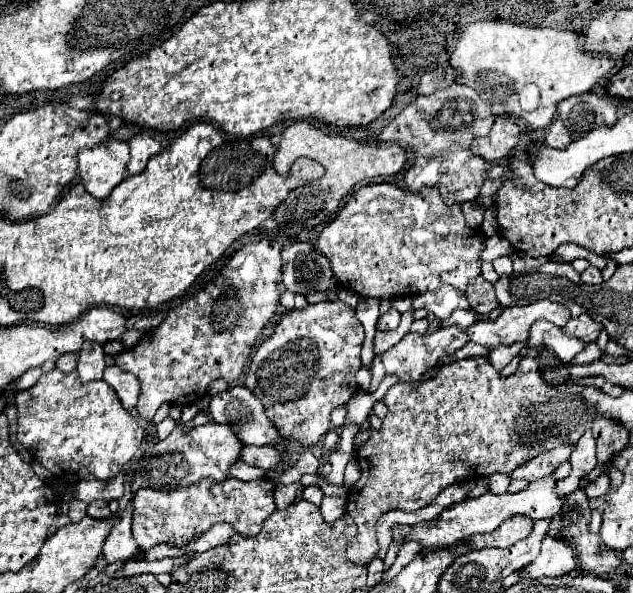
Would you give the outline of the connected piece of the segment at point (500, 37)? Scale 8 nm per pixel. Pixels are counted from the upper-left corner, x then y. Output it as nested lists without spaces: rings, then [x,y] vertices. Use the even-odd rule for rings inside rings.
[[[477,20],[475,24],[469,24],[453,44],[449,66],[457,72],[455,82],[471,86],[483,100],[493,104],[491,112],[495,116],[519,116],[527,120],[531,128],[541,130],[551,122],[555,112],[547,100],[561,102],[565,98],[589,92],[613,70],[615,62],[585,54],[577,46],[577,34],[569,30],[529,28],[525,24],[505,20]],[[525,84],[537,84],[541,92],[541,104],[533,112],[525,112],[519,106],[519,90]]]

